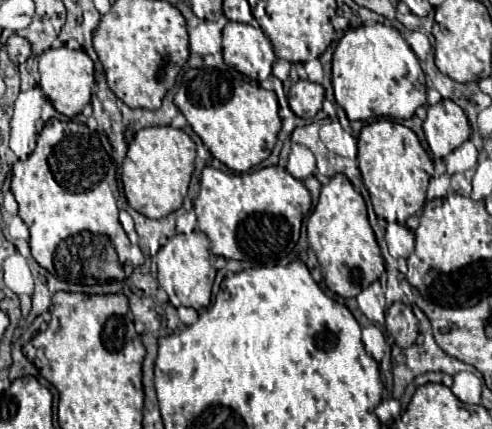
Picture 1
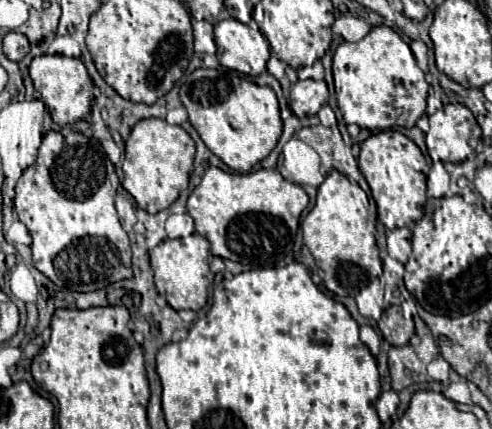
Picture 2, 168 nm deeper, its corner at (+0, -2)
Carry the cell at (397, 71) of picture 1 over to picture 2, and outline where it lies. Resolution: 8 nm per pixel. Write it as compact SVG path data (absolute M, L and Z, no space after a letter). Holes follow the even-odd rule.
M379 25L371 27L371 31L357 43L341 43L333 55L333 79L337 105L347 125L355 123L361 129L369 131L387 131L393 127L413 127L417 119L426 111L429 83L425 81L425 73L419 69L413 51L409 45L389 27Z

